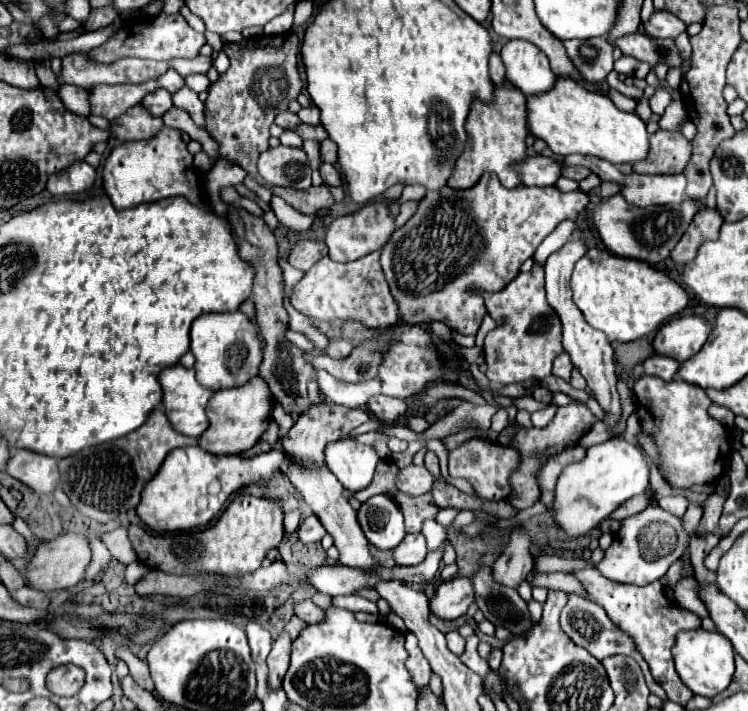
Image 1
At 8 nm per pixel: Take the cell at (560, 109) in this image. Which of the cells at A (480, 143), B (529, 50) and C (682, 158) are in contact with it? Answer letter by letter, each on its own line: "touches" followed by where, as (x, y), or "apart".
A: touches (527, 113)
B: touches (546, 92)
C: touches (648, 152)

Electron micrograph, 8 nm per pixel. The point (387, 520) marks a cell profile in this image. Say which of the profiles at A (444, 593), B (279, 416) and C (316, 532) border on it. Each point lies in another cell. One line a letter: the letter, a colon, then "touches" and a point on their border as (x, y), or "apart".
A: apart
B: apart
C: apart

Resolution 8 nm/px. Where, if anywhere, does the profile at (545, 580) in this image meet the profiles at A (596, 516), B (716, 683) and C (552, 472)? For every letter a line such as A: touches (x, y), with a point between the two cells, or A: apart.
A: apart
B: apart
C: apart

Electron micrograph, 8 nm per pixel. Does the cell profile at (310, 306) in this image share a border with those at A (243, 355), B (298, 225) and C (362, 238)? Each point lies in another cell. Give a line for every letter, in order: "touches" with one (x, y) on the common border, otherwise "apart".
A: apart
B: apart
C: touches (354, 260)

